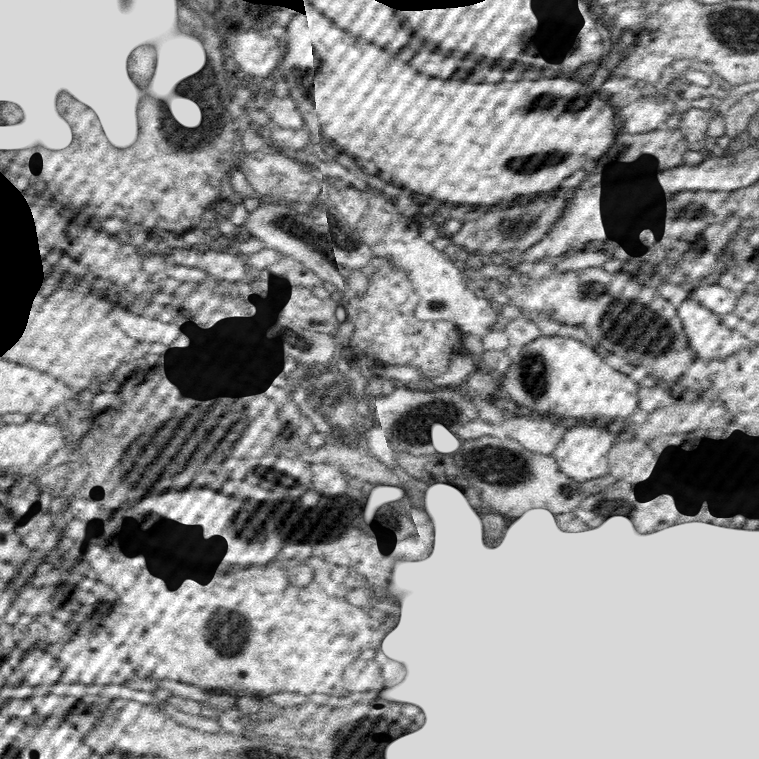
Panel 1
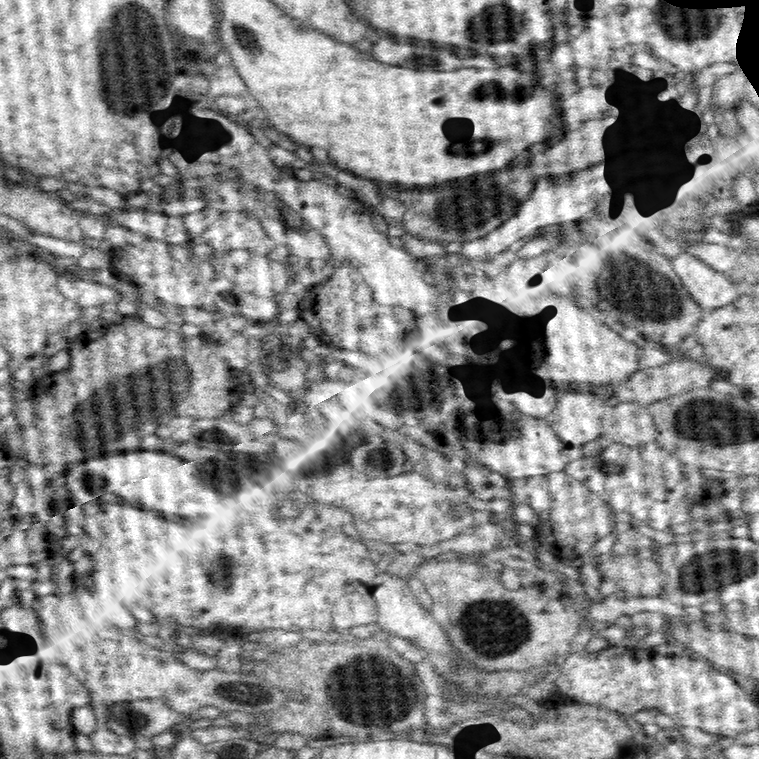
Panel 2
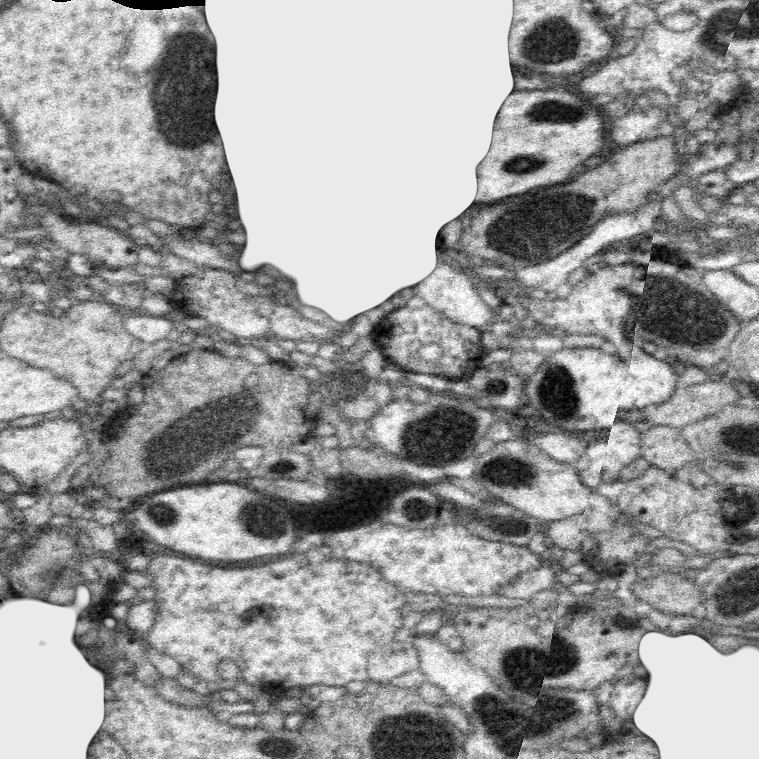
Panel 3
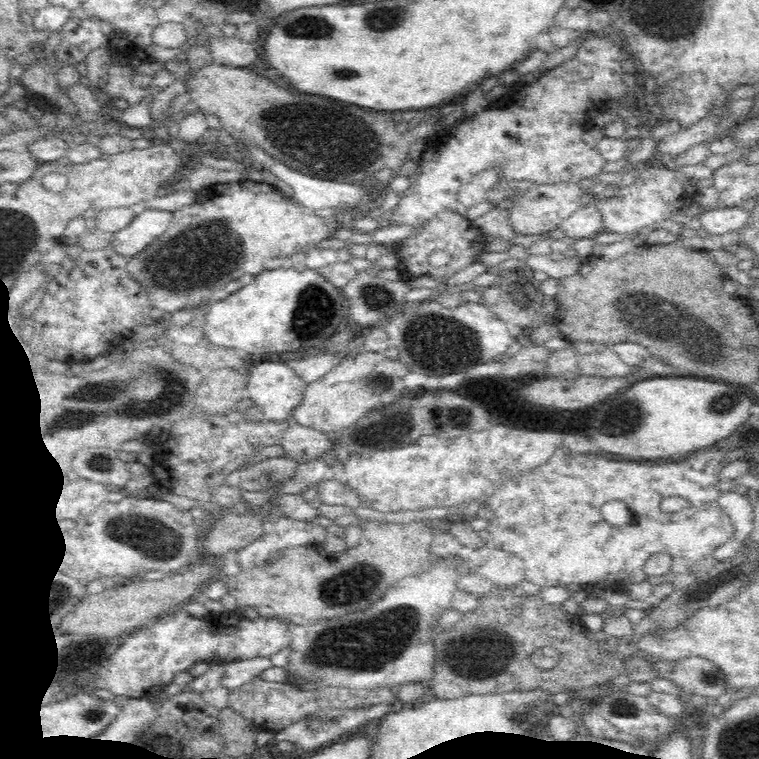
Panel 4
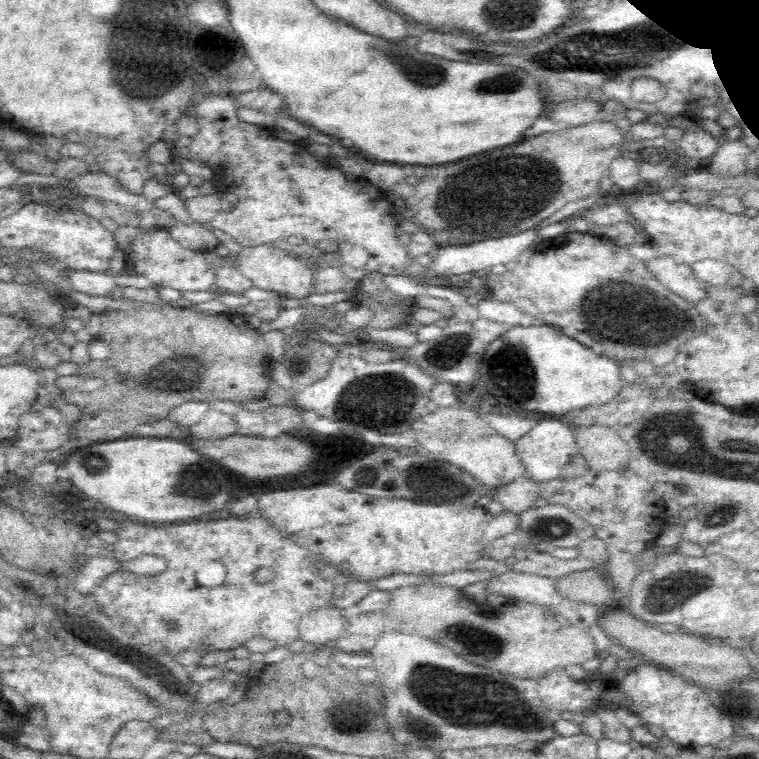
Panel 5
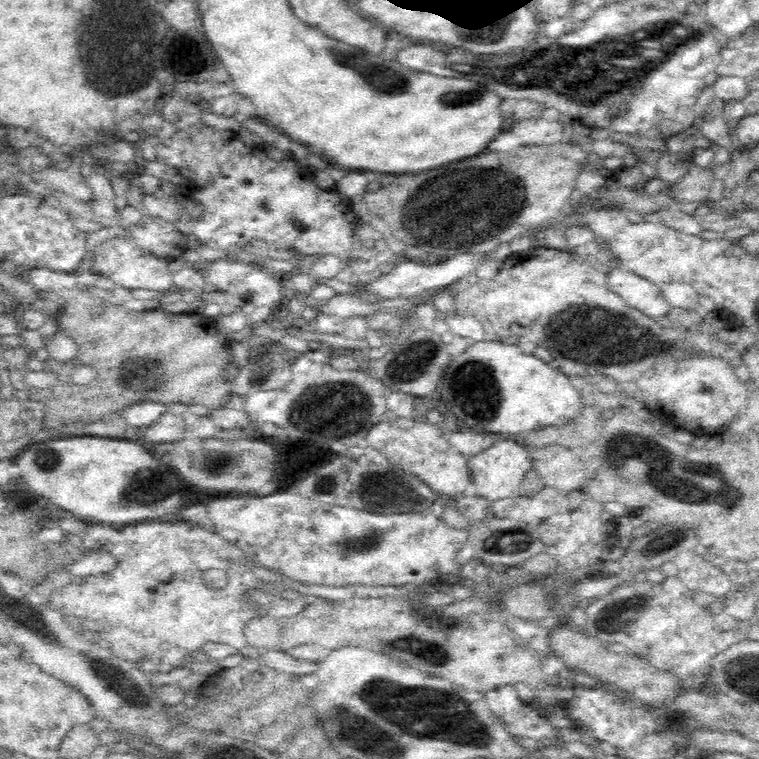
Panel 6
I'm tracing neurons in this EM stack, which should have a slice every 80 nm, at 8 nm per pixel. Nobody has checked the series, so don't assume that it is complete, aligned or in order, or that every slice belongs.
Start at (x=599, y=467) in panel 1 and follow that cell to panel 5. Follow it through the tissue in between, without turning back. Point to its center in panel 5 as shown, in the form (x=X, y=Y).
(x=545, y=451)

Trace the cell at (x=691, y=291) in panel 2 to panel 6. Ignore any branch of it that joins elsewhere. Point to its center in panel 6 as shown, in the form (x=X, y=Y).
(x=639, y=292)

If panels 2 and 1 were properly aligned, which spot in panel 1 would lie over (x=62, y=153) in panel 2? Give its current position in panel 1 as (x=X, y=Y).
(x=119, y=190)

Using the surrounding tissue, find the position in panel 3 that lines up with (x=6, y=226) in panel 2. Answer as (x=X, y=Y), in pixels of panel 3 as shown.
(x=72, y=264)

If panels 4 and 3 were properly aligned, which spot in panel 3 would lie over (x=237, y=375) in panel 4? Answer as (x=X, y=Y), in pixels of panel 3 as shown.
(x=646, y=437)

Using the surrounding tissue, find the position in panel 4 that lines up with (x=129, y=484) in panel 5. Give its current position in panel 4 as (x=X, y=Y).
(x=696, y=422)

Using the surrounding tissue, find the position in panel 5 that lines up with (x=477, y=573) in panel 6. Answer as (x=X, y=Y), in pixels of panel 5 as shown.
(x=523, y=559)

